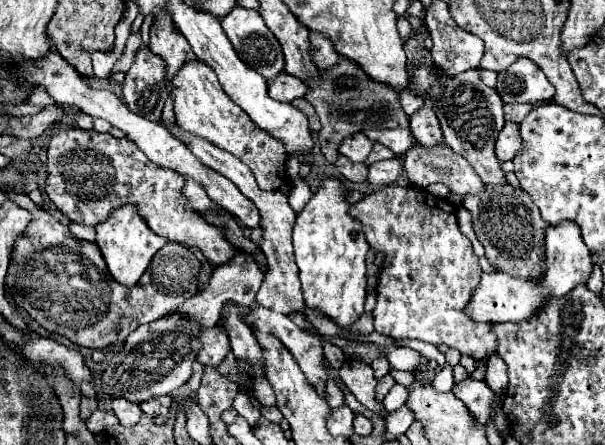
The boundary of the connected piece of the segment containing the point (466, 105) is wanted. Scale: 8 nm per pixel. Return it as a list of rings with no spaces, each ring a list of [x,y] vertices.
[[[480,68],[466,70],[456,74],[456,78],[446,86],[446,92],[440,100],[434,102],[434,112],[440,120],[446,144],[460,156],[464,156],[470,166],[476,170],[484,184],[508,184],[508,178],[502,170],[500,160],[496,158],[494,144],[496,134],[504,126],[504,102],[494,88],[488,88],[480,80]]]

